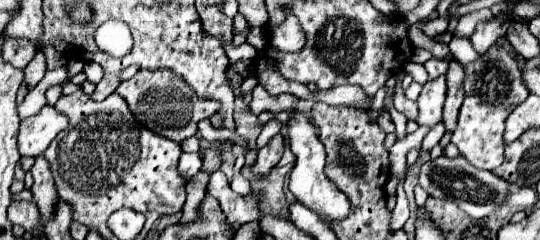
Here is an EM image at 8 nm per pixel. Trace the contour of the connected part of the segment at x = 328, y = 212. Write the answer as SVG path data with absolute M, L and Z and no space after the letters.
M299 110L291 112L291 118L287 120L287 126L289 126L289 130L287 130L287 142L291 146L291 152L295 154L295 166L293 166L291 176L289 176L289 190L295 194L295 198L301 204L305 204L315 214L319 214L319 218L325 224L329 224L329 220L343 218L343 214L347 214L347 210L351 210L351 206L347 206L347 198L343 198L343 194L339 194L337 186L331 186L331 182L327 182L327 176L323 174L325 146L317 138L317 132L315 132L317 128Z

